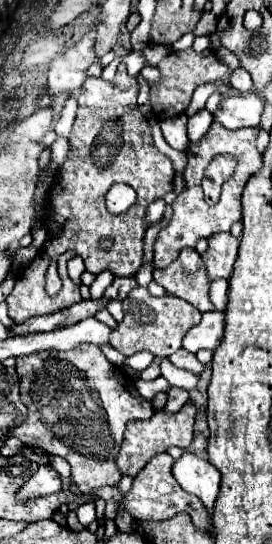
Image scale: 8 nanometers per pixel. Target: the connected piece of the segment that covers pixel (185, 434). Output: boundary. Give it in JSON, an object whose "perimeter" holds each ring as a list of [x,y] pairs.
{"perimeter":[[[184,403],[184,407],[176,413],[166,413],[164,409],[156,411],[148,421],[134,421],[132,425],[126,427],[126,433],[124,433],[124,441],[122,441],[122,449],[116,457],[118,461],[118,471],[122,475],[128,475],[128,477],[136,477],[138,471],[142,471],[146,467],[146,463],[158,455],[158,453],[164,453],[168,451],[170,447],[182,447],[186,449],[190,443],[192,443],[192,433],[194,433],[194,419],[196,419],[196,407],[194,403]]]}

